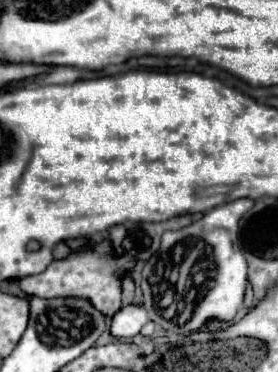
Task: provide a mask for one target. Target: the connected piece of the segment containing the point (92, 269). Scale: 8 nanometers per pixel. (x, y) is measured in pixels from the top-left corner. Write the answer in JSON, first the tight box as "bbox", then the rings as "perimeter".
{"bbox":[19,240,135,316],"perimeter":[[[103,240],[103,242],[95,242],[93,248],[75,250],[65,260],[53,260],[45,272],[19,280],[19,286],[25,294],[39,296],[39,298],[59,298],[59,296],[89,298],[97,310],[101,310],[105,316],[113,316],[121,308],[119,276],[125,274],[133,264],[135,264],[133,256],[129,256],[129,254],[113,256],[111,244],[107,240]]]}

